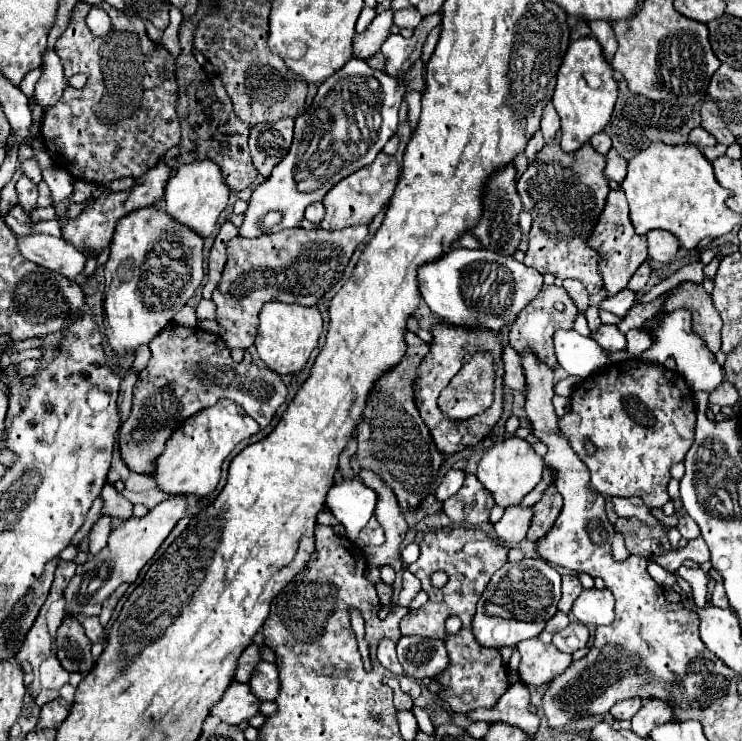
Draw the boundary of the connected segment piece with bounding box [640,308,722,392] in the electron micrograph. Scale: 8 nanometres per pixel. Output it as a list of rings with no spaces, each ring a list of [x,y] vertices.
[[[678,308],[670,314],[664,314],[658,320],[658,326],[652,328],[650,336],[652,336],[652,346],[642,352],[642,356],[640,356],[642,362],[664,364],[664,360],[672,358],[676,362],[678,374],[684,376],[684,380],[688,382],[688,386],[692,390],[712,392],[714,388],[718,388],[722,384],[722,368],[716,364],[714,354],[706,348],[706,342],[696,332],[692,332],[692,314],[690,314],[690,310]]]

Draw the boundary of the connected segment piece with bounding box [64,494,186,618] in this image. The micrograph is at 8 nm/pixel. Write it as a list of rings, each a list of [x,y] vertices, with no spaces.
[[[178,494],[178,496],[172,496],[164,502],[160,502],[156,508],[148,510],[148,514],[142,518],[132,516],[128,520],[122,520],[122,524],[112,530],[108,544],[96,556],[90,556],[82,566],[76,568],[74,578],[70,580],[68,588],[64,590],[66,612],[74,614],[74,618],[98,616],[102,602],[122,582],[136,582],[142,566],[156,554],[156,550],[162,546],[162,542],[174,530],[174,526],[184,516],[184,512],[186,512],[186,496]]]

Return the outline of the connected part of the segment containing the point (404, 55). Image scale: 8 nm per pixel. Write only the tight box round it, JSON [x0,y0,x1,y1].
[382,12,441,78]

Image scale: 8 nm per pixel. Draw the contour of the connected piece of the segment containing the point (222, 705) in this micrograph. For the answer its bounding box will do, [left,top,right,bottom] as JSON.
[210,682,258,724]

